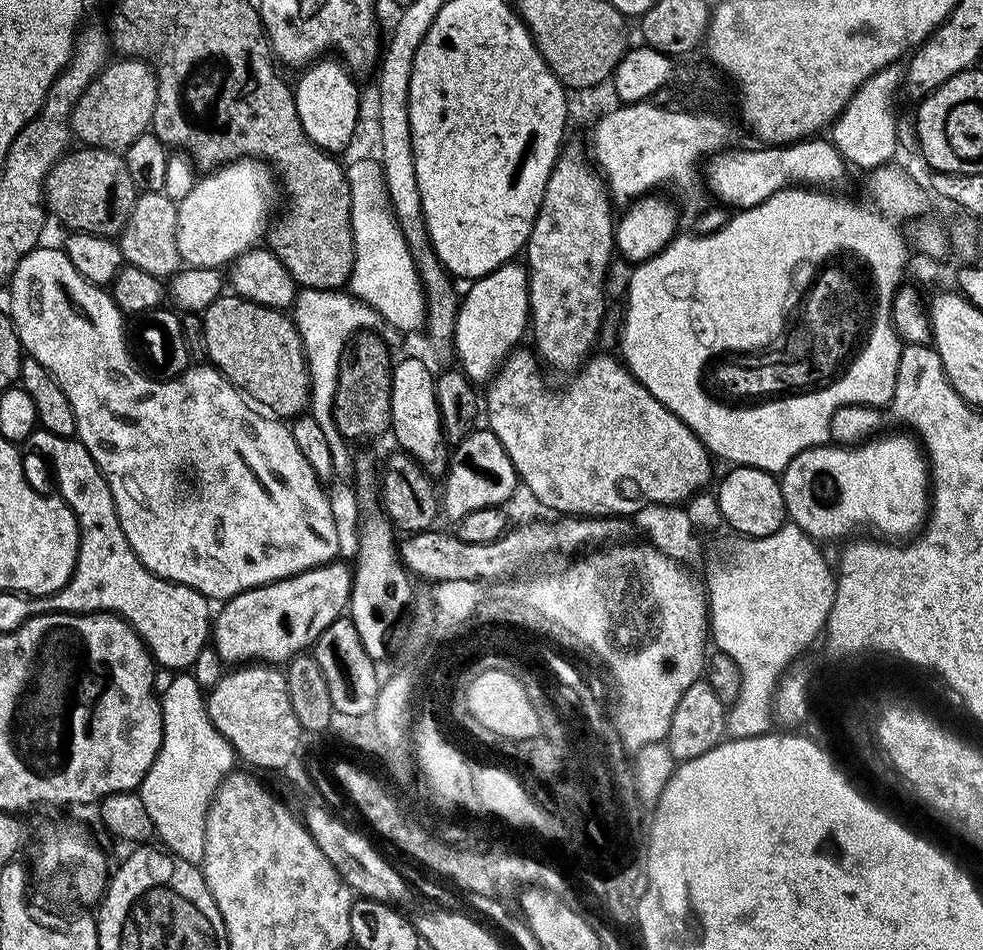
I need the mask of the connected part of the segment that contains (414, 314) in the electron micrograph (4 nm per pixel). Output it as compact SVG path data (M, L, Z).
M379 159L356 160L347 165L352 191L350 226L354 234L354 270L346 288L359 303L367 304L380 315L381 321L393 324L400 332L416 332L422 328L424 287L416 264L408 251L403 234L397 229Z

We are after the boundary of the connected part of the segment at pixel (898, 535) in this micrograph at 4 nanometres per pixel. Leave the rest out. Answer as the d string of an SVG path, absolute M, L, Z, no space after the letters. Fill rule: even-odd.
M911 435L879 436L855 446L807 448L802 450L802 454L795 456L779 477L788 520L797 524L807 536L817 542L843 541L856 534L851 532L856 532L859 528L869 528L872 531L869 533L892 542L915 537L925 527L930 516L930 465L926 453Z

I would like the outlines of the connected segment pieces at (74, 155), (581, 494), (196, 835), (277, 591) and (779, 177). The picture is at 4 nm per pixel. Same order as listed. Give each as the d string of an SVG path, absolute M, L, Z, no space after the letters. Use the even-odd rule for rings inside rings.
M80 146L75 150L69 151L67 154L61 156L60 160L53 168L48 171L48 177L44 179L44 202L47 211L51 215L56 216L61 220L68 230L73 232L85 232L86 234L98 234L99 236L106 236L109 238L119 237L120 233L123 232L126 222L132 217L132 210L136 205L137 191L134 186L134 178L130 178L130 170L126 170L126 162L124 161L123 155L119 151L110 148L93 148L91 146Z
M513 350L509 352L507 360L496 369L490 383L487 385L487 387L489 386L488 400L486 396L487 427L498 438L498 442L502 442L506 454L510 454L510 458L516 467L519 483L523 487L525 484L532 491L532 496L538 503L545 504L548 508L553 508L553 513L556 514L582 516L585 518L590 516L628 518L637 513L642 507L640 492L645 496L644 500L649 504L680 506L691 500L697 492L709 487L708 479L712 476L712 463L714 463L714 460L708 451L708 447L692 433L690 426L686 426L686 422L678 419L665 404L658 402L658 398L654 398L654 394L650 394L650 390L646 390L646 386L638 383L632 376L632 373L628 371L627 367L615 355L613 355L614 357L599 356L599 354L593 355L585 363L584 367L565 383L569 383L565 388L556 389L551 388L544 381L545 373L542 371L541 361L531 351L528 351L529 353L520 351Z
M190 672L177 673L161 696L163 710L163 742L158 758L138 789L152 822L157 839L163 847L194 865L201 865L205 854L205 822L225 779L235 771L238 753L233 741L222 737L208 718L206 696Z
M340 563L323 564L300 572L297 576L240 592L223 601L221 608L224 609L217 616L215 613L210 624L210 644L220 655L221 661L228 666L243 666L253 662L280 666L293 656L299 656L305 650L311 649L322 630L326 630L330 622L341 619L349 607L353 569Z
M809 138L783 146L756 146L760 148L739 148L717 152L708 157L702 168L702 180L717 196L721 205L732 210L753 208L778 190L803 186L817 190L836 190L844 180L845 160L835 148L831 139Z

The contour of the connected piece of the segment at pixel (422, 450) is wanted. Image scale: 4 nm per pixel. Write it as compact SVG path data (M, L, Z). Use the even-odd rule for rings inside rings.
M408 356L405 360L397 359L392 365L392 385L390 386L390 414L392 415L391 435L396 435L399 451L413 456L424 468L424 471L433 478L443 477L448 471L449 449L446 447L444 431L440 425L440 411L436 401L436 376L428 369L424 360L416 356Z

